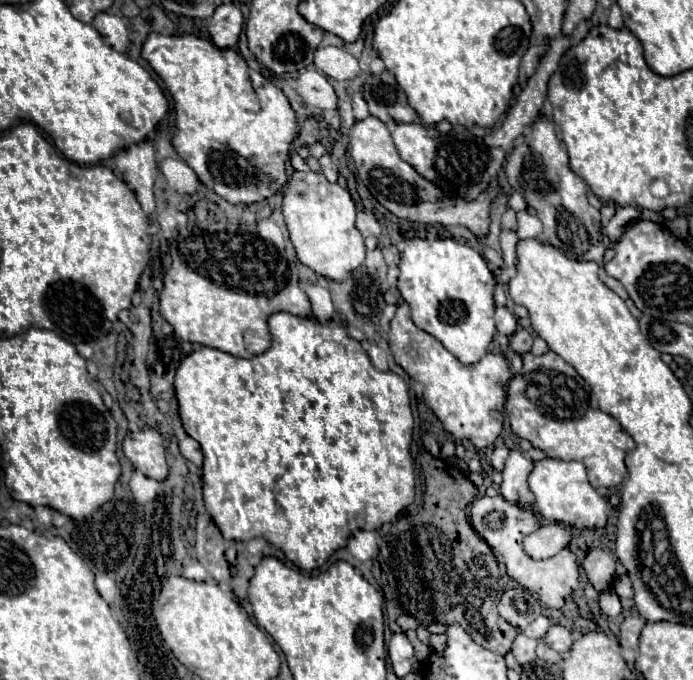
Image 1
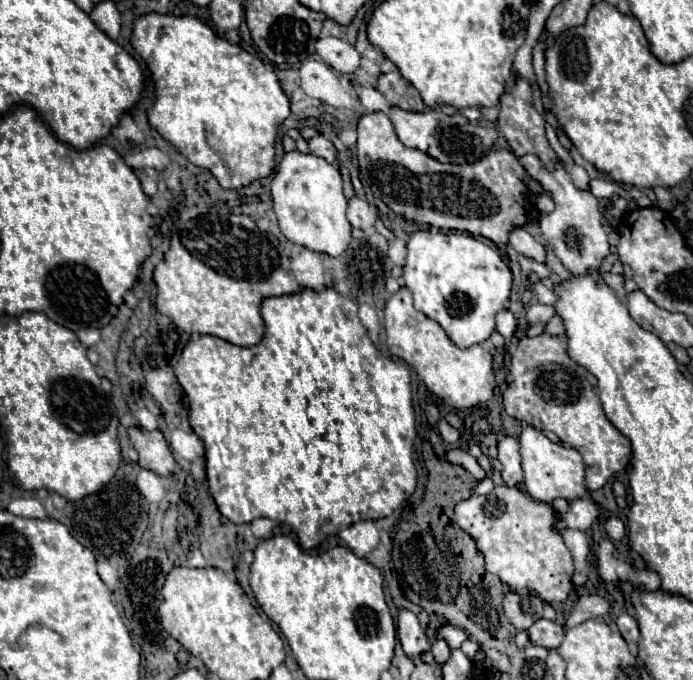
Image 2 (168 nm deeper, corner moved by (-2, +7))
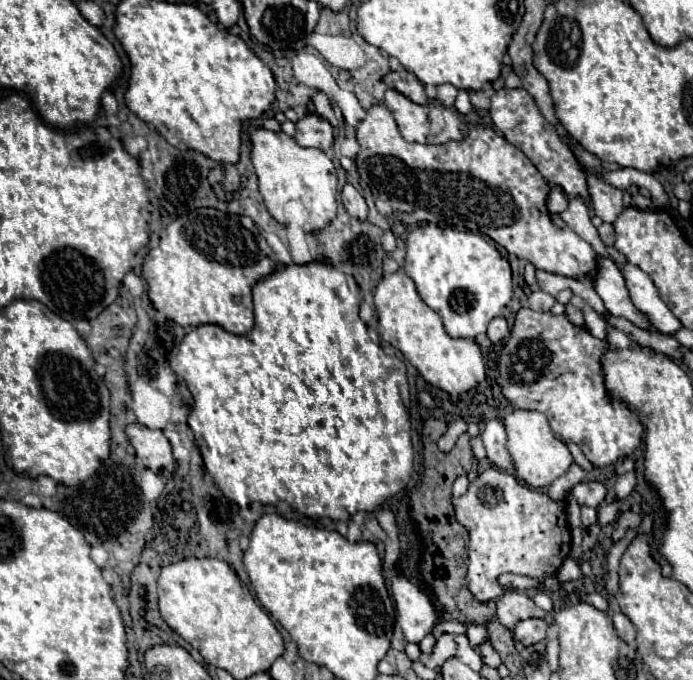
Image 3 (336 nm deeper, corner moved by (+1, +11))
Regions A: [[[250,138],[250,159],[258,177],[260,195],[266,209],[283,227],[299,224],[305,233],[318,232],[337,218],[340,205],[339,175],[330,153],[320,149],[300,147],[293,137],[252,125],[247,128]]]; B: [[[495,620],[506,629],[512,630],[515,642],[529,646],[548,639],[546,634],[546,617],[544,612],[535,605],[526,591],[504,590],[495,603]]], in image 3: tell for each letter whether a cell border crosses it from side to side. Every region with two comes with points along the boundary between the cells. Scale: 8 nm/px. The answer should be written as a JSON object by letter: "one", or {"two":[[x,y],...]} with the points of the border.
{"A":"one","B":{"two":[[545,619],[542,617],[525,618],[520,620],[513,629]]}}

